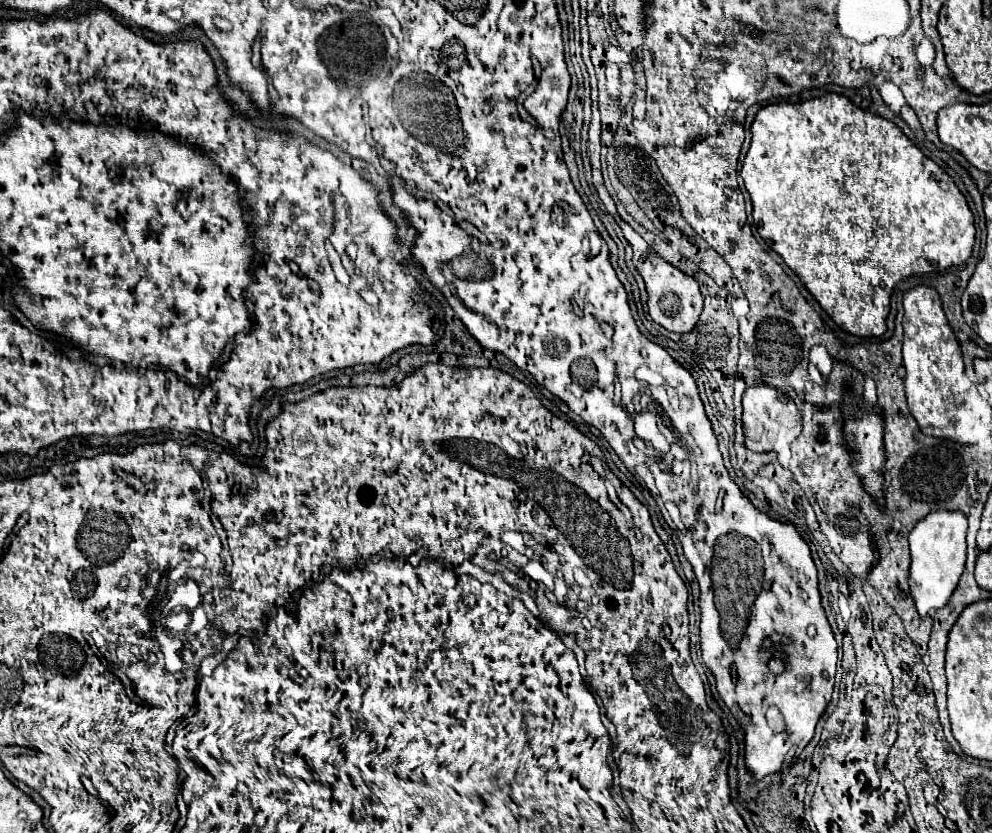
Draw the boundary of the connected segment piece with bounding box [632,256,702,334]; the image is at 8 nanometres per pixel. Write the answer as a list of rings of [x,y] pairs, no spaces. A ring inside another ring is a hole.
[[[632,256],[632,264],[644,278],[646,292],[648,292],[648,312],[650,312],[652,320],[670,332],[678,332],[678,334],[690,332],[696,326],[698,316],[702,312],[702,294],[700,294],[698,282],[694,278],[686,276],[684,272],[680,272],[678,268],[670,266],[668,262],[664,262],[660,256],[656,256],[656,268],[642,270],[644,264],[640,260],[634,262],[634,256]]]

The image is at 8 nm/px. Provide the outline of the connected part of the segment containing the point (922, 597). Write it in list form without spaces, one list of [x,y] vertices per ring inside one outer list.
[[[938,510],[922,518],[910,532],[910,596],[914,598],[916,612],[924,618],[934,610],[940,610],[962,576],[966,562],[966,528],[968,520],[962,512]]]

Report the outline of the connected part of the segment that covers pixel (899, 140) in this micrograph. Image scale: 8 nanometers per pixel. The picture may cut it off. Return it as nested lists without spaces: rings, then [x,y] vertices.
[[[830,92],[826,96],[820,96],[820,98],[802,102],[802,104],[782,102],[782,104],[764,106],[758,110],[750,132],[752,132],[752,142],[750,142],[748,154],[742,162],[740,176],[742,176],[744,188],[752,200],[752,216],[754,216],[754,224],[758,228],[758,234],[762,236],[762,240],[766,244],[770,244],[770,248],[774,252],[778,252],[782,256],[784,264],[802,280],[802,284],[818,300],[822,310],[844,332],[854,334],[854,336],[862,336],[862,338],[882,336],[886,332],[886,318],[890,312],[892,290],[902,278],[908,278],[914,274],[934,272],[936,266],[940,270],[950,268],[950,266],[958,266],[970,256],[972,246],[974,246],[974,216],[966,204],[966,198],[962,196],[962,192],[958,190],[954,180],[936,162],[926,158],[914,146],[914,142],[902,134],[902,130],[894,122],[880,118],[872,112],[864,112],[856,104],[852,104],[846,96]]]

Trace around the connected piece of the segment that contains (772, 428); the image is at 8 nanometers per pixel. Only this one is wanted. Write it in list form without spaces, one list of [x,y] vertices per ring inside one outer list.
[[[768,384],[750,386],[742,396],[742,406],[744,406],[742,422],[744,422],[746,448],[752,452],[770,452],[778,444],[790,444],[798,438],[802,430],[802,418],[794,400]]]

